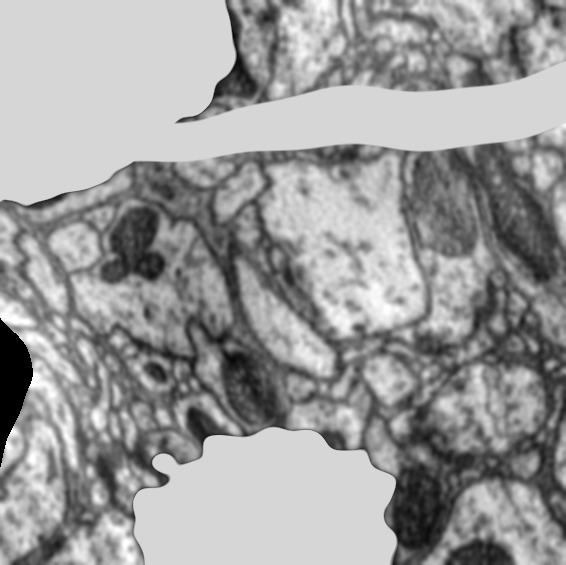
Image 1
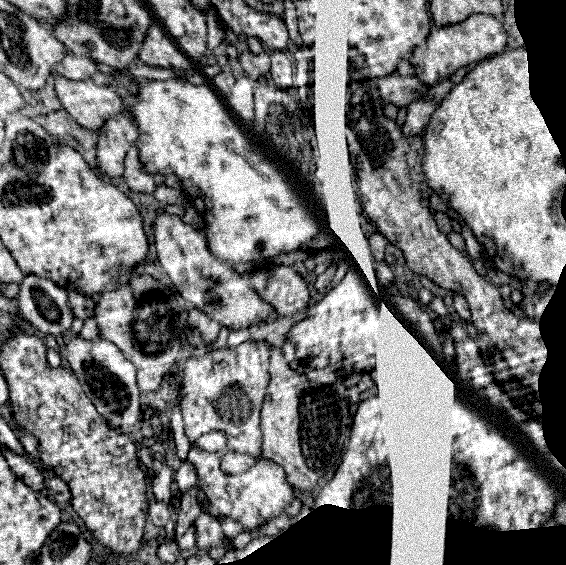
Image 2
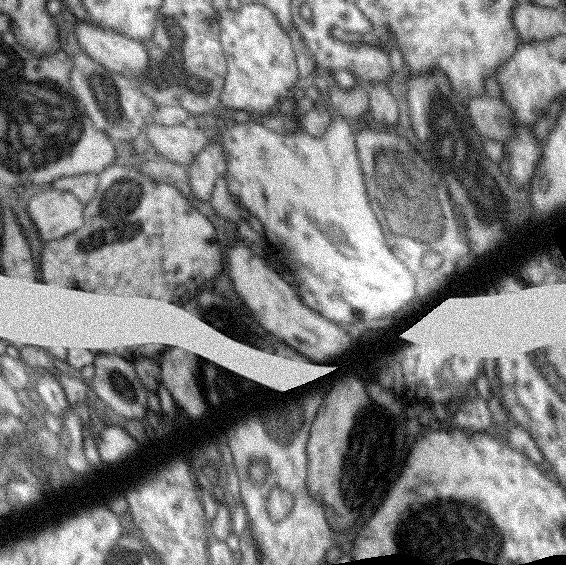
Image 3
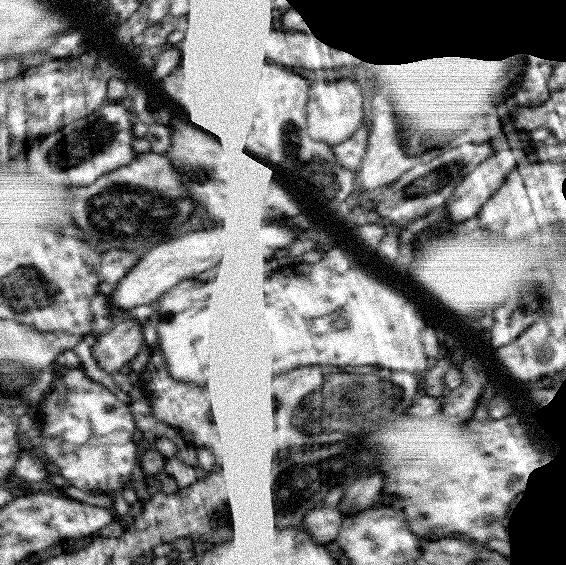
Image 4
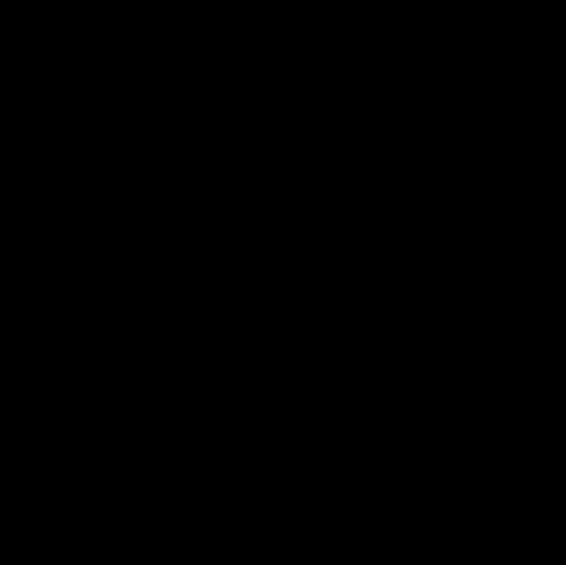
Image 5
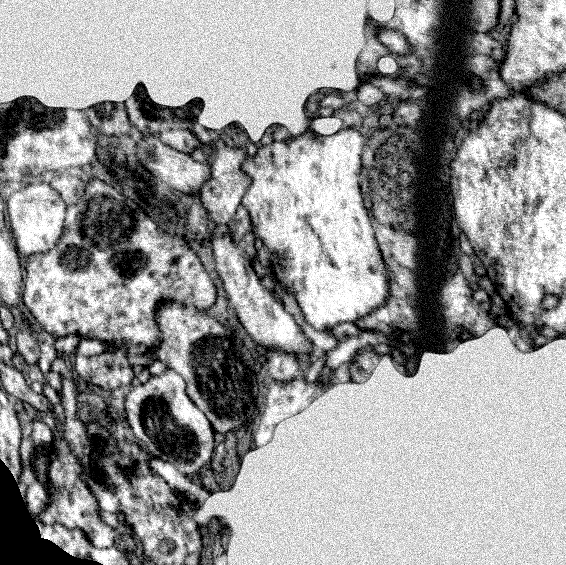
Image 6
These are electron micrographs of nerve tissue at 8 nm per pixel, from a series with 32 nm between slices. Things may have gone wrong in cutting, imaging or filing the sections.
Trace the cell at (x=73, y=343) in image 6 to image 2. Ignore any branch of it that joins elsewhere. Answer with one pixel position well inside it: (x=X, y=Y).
(x=7, y=272)

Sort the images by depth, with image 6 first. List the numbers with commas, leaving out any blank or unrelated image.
6, 1, 4, 3, 2

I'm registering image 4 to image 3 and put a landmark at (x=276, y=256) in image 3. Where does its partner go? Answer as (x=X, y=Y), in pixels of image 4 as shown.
(x=281, y=266)

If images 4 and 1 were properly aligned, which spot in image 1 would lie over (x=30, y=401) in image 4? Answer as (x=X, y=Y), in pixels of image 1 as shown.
(x=442, y=469)

